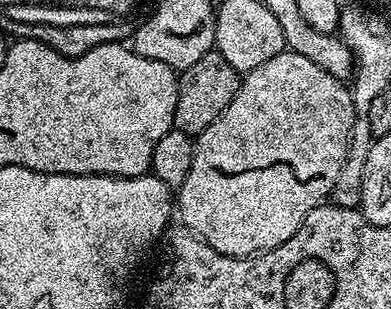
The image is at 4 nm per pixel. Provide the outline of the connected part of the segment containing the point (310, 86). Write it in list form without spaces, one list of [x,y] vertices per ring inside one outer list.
[[[291,51],[274,55],[274,59],[266,59],[262,67],[254,67],[254,71],[243,74],[238,95],[230,99],[230,107],[226,107],[226,111],[222,111],[222,115],[214,119],[214,123],[210,123],[210,127],[206,127],[206,131],[202,131],[194,139],[190,175],[186,175],[186,183],[179,185],[174,197],[178,211],[180,207],[180,217],[184,220],[181,221],[183,228],[189,229],[224,257],[254,257],[257,253],[264,253],[268,249],[286,243],[286,239],[290,239],[290,235],[298,231],[302,219],[306,219],[309,211],[329,200],[334,183],[338,183],[342,163],[346,163],[350,135],[356,119],[352,91],[345,82],[334,79],[334,75],[326,75],[322,67],[317,67],[315,63],[310,63],[310,59]]]

